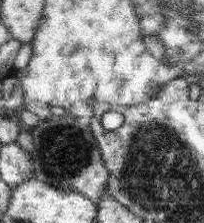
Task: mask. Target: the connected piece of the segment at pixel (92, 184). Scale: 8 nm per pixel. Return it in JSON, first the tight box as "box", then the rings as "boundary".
{"box":[29,114,110,205],"boundary":[[[69,114],[52,116],[40,121],[36,127],[29,129],[32,134],[32,148],[35,177],[53,184],[62,190],[75,190],[88,196],[99,205],[110,180],[109,168],[101,154],[100,143],[93,134],[91,119],[75,117]]]}

